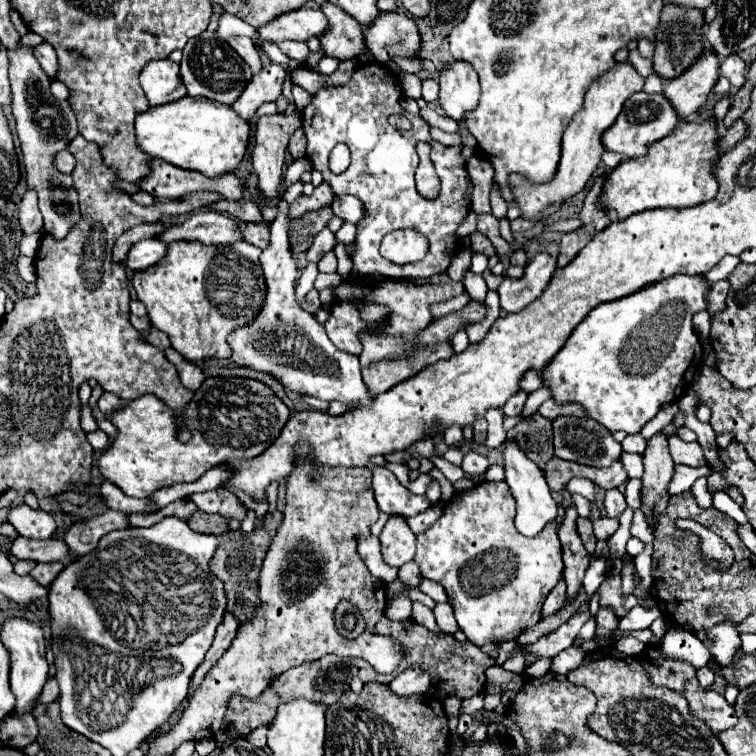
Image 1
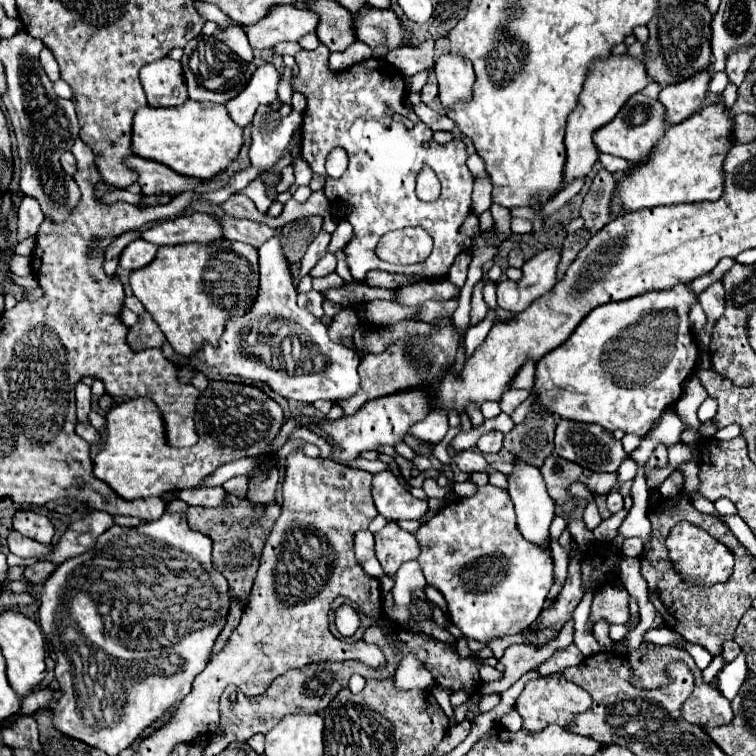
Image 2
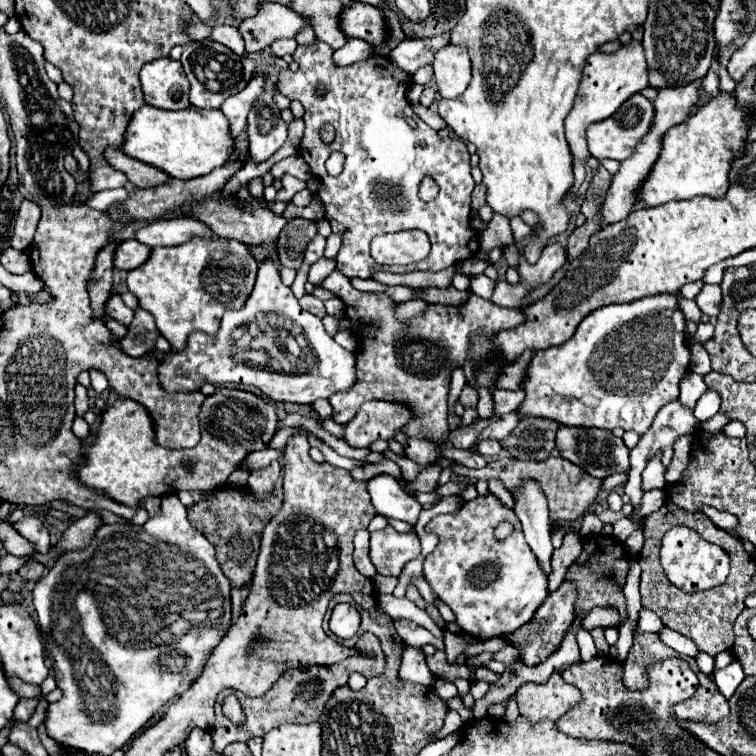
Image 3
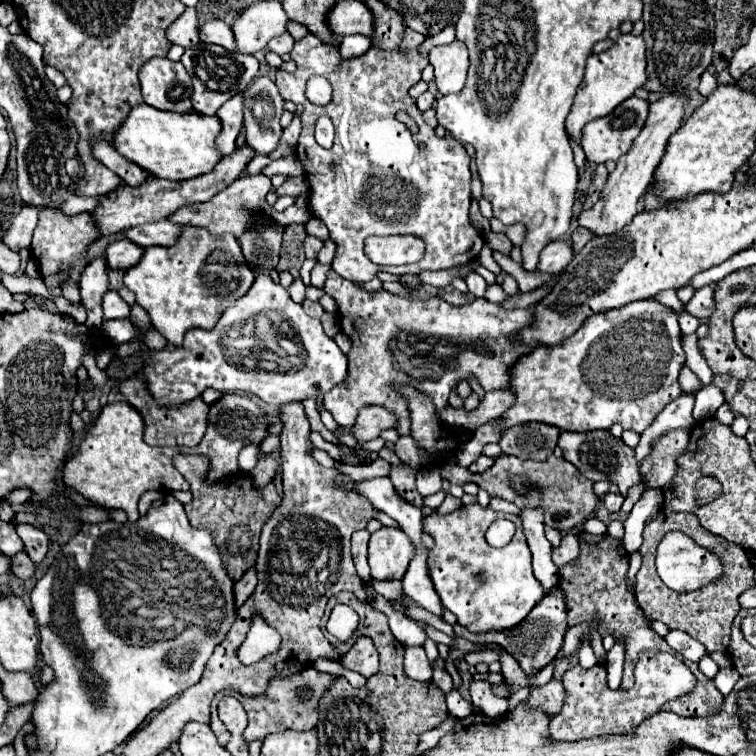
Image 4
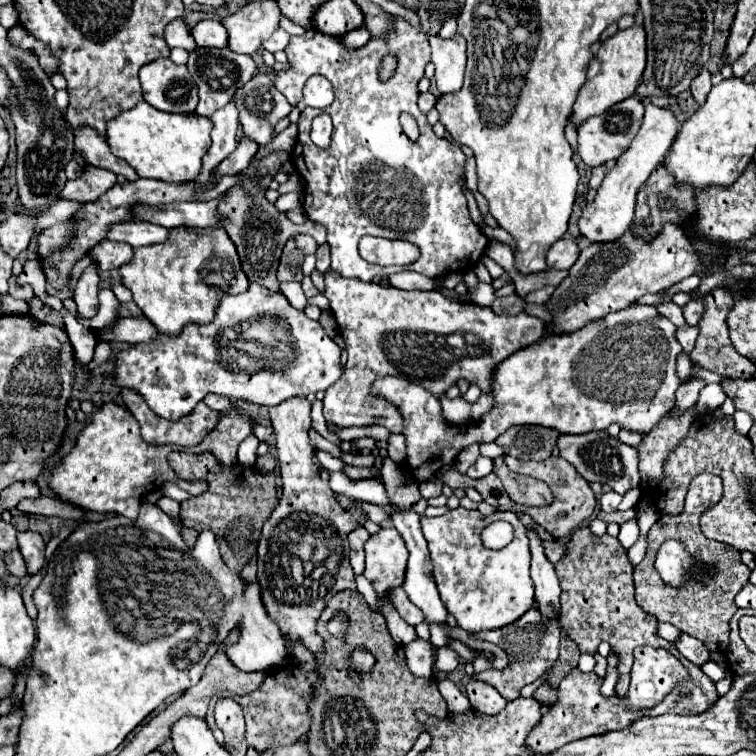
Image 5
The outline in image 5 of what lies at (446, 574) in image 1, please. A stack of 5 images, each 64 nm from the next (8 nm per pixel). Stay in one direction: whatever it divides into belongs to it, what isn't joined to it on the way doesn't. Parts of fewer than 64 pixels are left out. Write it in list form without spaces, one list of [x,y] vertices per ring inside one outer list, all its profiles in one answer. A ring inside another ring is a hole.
[[[456,508],[438,518],[424,516],[420,524],[434,564],[438,592],[446,610],[456,618],[460,628],[474,634],[482,630],[496,630],[504,624],[512,624],[534,606],[530,540],[526,528],[514,512],[494,512],[492,516],[482,516],[478,510]],[[496,520],[506,520],[514,526],[514,540],[500,550],[488,550],[482,546],[480,532]]]

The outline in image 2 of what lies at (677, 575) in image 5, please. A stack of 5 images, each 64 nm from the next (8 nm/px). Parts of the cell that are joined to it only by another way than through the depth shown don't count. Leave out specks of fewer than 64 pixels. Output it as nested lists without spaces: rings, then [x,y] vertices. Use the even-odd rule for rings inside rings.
[[[680,521],[670,530],[666,538],[666,550],[668,550],[668,562],[674,566],[678,576],[688,586],[708,588],[718,582],[726,582],[732,574],[734,566],[732,552],[722,542],[714,540],[706,531],[688,521]]]

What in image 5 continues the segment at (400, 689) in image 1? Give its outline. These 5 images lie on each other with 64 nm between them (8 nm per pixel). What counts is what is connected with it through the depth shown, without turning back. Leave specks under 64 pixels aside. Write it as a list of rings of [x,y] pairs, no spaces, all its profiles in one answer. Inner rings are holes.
[[[416,638],[406,646],[406,660],[408,668],[418,676],[432,676],[432,664],[434,664],[434,648],[428,640]]]

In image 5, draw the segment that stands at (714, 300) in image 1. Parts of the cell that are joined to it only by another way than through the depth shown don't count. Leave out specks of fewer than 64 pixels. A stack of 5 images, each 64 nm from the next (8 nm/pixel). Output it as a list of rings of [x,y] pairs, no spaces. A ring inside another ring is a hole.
[[[690,300],[684,308],[682,308],[682,314],[684,314],[684,320],[690,324],[690,326],[696,326],[700,316],[704,312],[704,300]]]

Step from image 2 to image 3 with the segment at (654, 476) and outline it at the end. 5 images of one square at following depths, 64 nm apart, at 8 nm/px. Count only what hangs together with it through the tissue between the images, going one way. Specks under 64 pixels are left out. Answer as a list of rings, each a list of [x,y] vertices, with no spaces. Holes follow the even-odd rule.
[[[654,456],[646,470],[642,472],[642,490],[648,492],[652,488],[664,488],[666,482],[664,482],[664,472],[666,472],[666,466],[660,462],[660,456]]]

